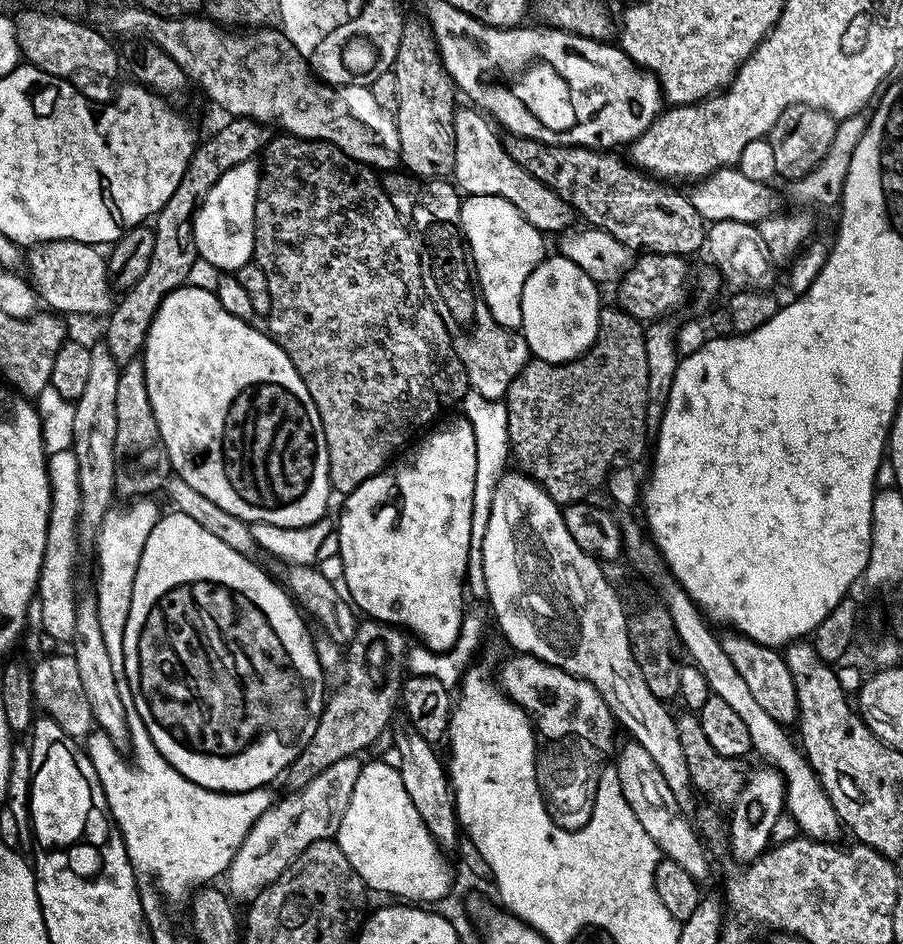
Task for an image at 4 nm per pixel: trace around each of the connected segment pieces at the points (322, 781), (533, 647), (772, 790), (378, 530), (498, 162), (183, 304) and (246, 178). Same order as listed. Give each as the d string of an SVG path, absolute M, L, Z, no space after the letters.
M347 756L342 758L342 762L334 762L322 774L318 774L305 788L295 789L285 800L277 799L271 808L263 812L254 822L254 826L248 829L246 838L236 848L234 858L230 862L226 873L228 888L226 892L233 901L251 902L255 900L256 895L269 888L274 881L286 871L292 863L310 846L319 840L331 840L335 837L337 830L340 828L342 818L346 814L346 806L350 806L350 794L354 794L354 782L358 782L362 764L356 756Z
M519 470L505 471L500 477L500 481L496 483L496 489L492 495L490 504L490 518L483 521L484 537L478 540L478 556L480 552L480 564L484 567L484 588L488 591L488 604L492 607L492 612L496 615L496 624L500 627L500 632L513 644L517 653L532 655L534 658L540 659L542 662L550 663L554 667L568 671L572 675L576 675L580 679L584 679L588 683L592 683L598 694L602 696L608 708L611 710L615 723L620 724L629 732L631 739L635 743L640 744L646 750L646 754L650 754L650 758L654 758L654 766L658 766L658 770L662 770L662 778L666 778L666 786L670 786L670 790L674 794L674 798L679 802L681 809L688 810L692 804L692 796L694 797L694 789L692 779L686 770L686 758L682 758L682 746L678 742L678 730L676 729L676 716L668 713L669 705L661 702L658 698L654 698L654 694L650 694L650 686L646 686L646 678L642 678L642 670L638 670L638 662L634 662L634 654L630 650L630 638L628 637L628 617L629 613L624 612L624 604L620 601L618 593L612 589L610 581L604 577L601 561L595 556L586 554L586 550L582 550L582 546L578 546L578 542L574 542L574 538L570 538L570 530L566 530L566 522L564 521L564 513L561 505L553 502L550 494L546 494L546 490L538 483L537 480L531 480L529 476L524 475Z
M771 765L762 766L749 771L747 781L731 807L732 814L728 817L726 836L730 842L730 854L742 866L752 863L767 851L771 843L769 840L786 808L787 785L784 776Z
M457 418L457 420L452 420L449 422L445 428L440 428L437 432L429 431L424 441L421 442L420 445L417 446L416 449L413 450L412 453L409 454L408 457L405 458L404 464L396 464L393 463L391 465L390 470L385 470L383 472L379 472L378 475L370 477L366 482L362 482L362 486L358 486L354 489L354 491L347 493L343 497L344 500L344 509L340 512L340 524L338 520L338 540L340 536L340 564L344 567L344 584L348 587L346 589L347 595L350 597L351 603L355 605L357 609L361 612L364 611L363 614L365 617L378 620L382 624L391 624L405 633L417 636L419 643L423 645L423 647L428 648L432 652L449 652L449 650L454 646L454 642L458 642L458 634L462 630L462 622L464 621L464 613L466 611L466 605L464 605L464 575L468 572L468 555L473 555L474 552L474 536L472 540L472 527L474 527L474 521L472 518L472 507L474 506L474 486L476 485L476 439L474 438L474 426L470 426L470 422L463 418Z
M457 107L454 118L454 180L459 191L470 196L506 198L506 202L513 204L524 215L526 222L530 222L541 234L560 234L571 229L572 220L574 221L572 205L567 204L558 194L554 194L550 186L538 182L534 174L522 170L522 166L518 166L518 162L514 162L514 158L510 158L510 154L505 150L504 140L496 137L497 129L490 123L489 117L475 107L467 107Z
M185 286L175 288L170 294L166 294L162 306L158 306L158 314L154 314L154 322L150 322L150 330L142 353L146 370L146 390L150 393L150 406L154 406L154 418L158 418L158 430L168 451L171 471L181 476L189 486L194 486L198 494L210 498L210 502L222 506L222 510L234 514L249 525L273 524L283 528L310 526L329 515L328 499L333 499L334 496L322 418L318 418L318 406L314 406L314 398L310 398L310 390L306 390L306 382L302 382L298 370L294 370L294 362L290 362L290 358L267 331L259 332L252 327L256 326L242 318L234 318L234 314L230 314L230 310L226 310L219 302L215 292Z
M255 159L226 170L218 182L206 194L202 206L192 220L194 242L197 257L210 266L219 268L221 273L233 273L246 266L254 256L254 210L256 209L256 191L260 188L262 168Z

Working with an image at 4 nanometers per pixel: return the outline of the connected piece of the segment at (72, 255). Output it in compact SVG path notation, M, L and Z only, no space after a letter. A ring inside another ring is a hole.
M46 240L35 245L27 253L26 272L36 289L39 303L56 314L73 312L76 316L107 317L114 307L114 288L105 257L102 252L100 256L100 252L97 245L77 240Z

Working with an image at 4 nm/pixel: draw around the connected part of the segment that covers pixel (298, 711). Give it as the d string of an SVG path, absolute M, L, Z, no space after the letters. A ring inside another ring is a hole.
M168 510L161 515L154 530L150 530L146 546L142 546L142 558L138 558L134 586L128 594L130 614L126 618L122 654L134 706L138 706L138 714L142 714L142 722L146 722L146 730L150 730L150 738L154 746L158 746L162 758L166 758L166 762L170 762L170 766L178 770L178 774L211 792L245 792L271 785L271 780L279 772L281 775L289 764L293 764L310 738L314 738L314 730L326 703L326 673L318 662L314 636L313 633L308 633L308 628L304 625L305 617L301 609L296 600L283 587L280 589L254 561L255 559L244 556L238 550L230 550L226 542L221 542L215 534L210 534L210 530L198 526L194 518L186 518L186 514Z

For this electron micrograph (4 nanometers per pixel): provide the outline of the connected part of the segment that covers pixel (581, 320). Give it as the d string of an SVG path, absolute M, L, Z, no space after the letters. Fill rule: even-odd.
M559 254L549 255L526 278L526 286L522 286L522 322L519 331L528 344L529 353L537 360L545 360L551 364L565 364L579 358L596 340L600 329L601 289L595 280L582 270L582 266L574 266L570 258Z

